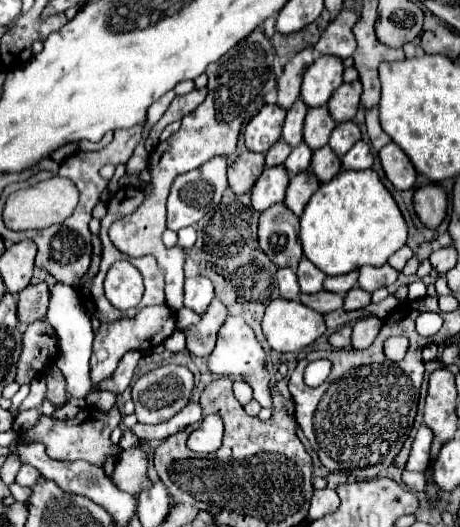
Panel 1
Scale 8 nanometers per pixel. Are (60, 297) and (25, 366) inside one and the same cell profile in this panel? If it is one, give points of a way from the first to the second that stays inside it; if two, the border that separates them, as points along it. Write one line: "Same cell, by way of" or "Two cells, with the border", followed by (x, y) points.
Two cells, with the border (45, 320), (49, 322), (51, 326), (53, 326), (58, 338), (58, 357), (56, 357), (56, 362), (54, 363), (54, 365)

